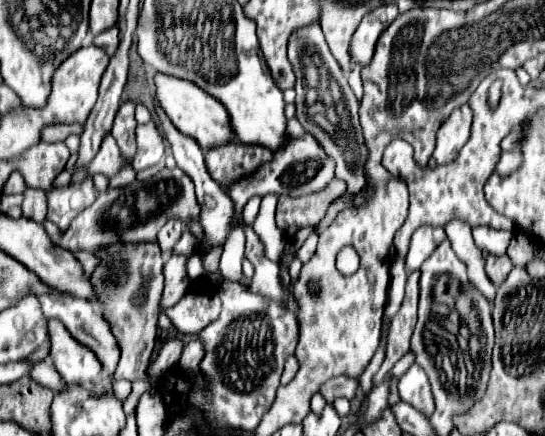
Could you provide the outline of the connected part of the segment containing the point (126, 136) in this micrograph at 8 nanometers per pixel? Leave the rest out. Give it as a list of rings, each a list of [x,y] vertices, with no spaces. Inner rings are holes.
[[[121,101],[119,111],[115,115],[115,123],[111,129],[111,135],[115,137],[121,155],[125,157],[125,161],[133,159],[133,153],[137,151],[137,143],[135,143],[135,105],[131,101]]]

